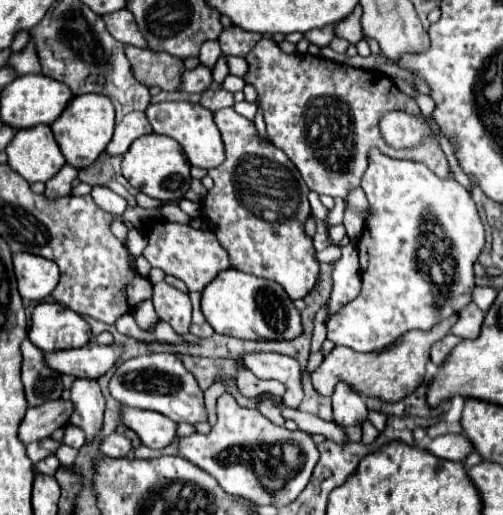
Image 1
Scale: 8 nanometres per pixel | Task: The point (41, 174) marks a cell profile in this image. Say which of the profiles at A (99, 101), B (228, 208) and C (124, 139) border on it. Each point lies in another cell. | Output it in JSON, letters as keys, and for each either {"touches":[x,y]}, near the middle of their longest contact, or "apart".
{"A":{"touches":[57,144]},"B":"apart","C":"apart"}

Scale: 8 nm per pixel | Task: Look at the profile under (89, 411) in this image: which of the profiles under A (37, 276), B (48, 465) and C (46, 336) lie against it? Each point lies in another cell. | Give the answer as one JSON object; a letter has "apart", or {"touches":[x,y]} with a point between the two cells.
{"A":"apart","B":"apart","C":"apart"}

